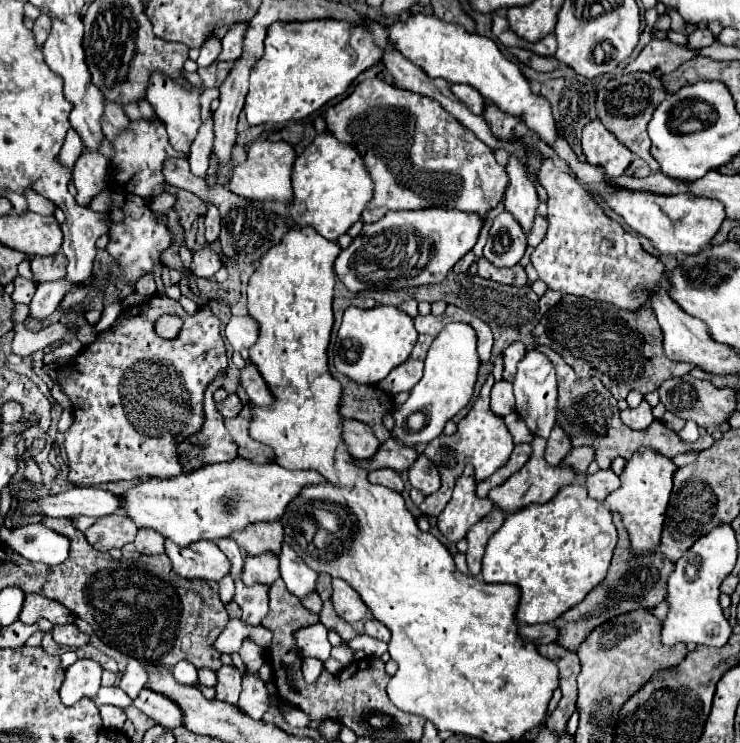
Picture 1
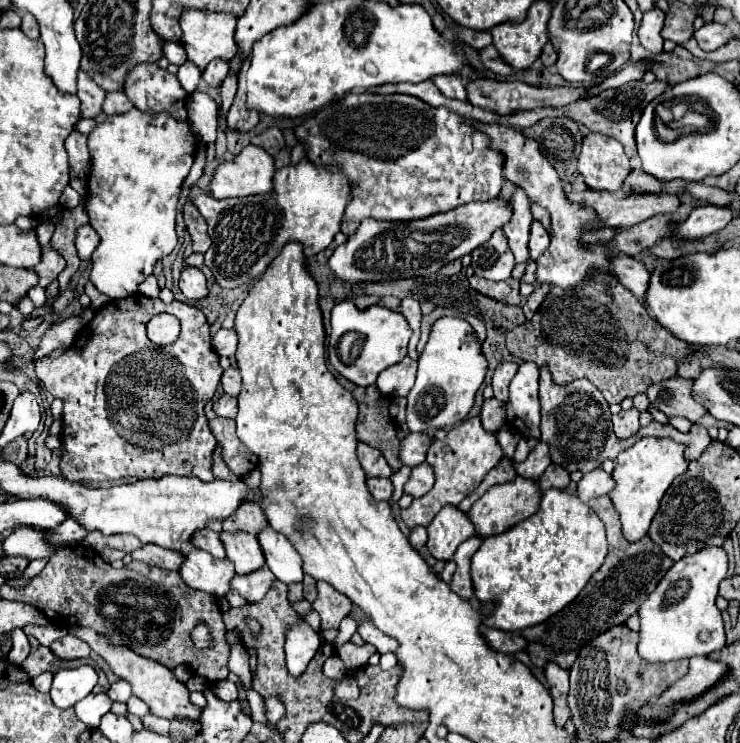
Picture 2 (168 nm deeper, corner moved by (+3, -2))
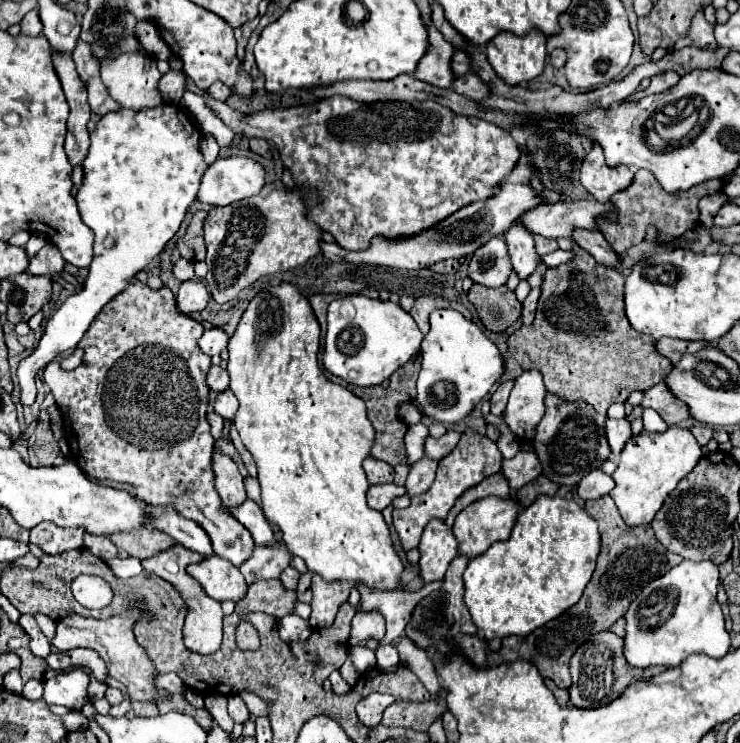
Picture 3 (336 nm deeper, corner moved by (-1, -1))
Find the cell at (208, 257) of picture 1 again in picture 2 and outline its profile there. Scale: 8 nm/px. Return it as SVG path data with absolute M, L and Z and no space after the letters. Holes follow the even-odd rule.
M184 266L178 286L180 286L182 294L188 300L200 300L200 298L204 298L208 294L208 290L206 290L206 276L202 274L202 270L198 270L194 266Z

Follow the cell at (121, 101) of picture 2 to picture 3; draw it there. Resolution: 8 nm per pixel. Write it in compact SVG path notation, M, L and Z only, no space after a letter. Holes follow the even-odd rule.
M92 77L86 81L86 89L88 89L88 103L90 103L90 109L98 115L106 115L108 111L116 111L120 109L120 105L116 105L114 99L110 99L106 87L102 85L100 77ZM102 109L102 111L98 111Z

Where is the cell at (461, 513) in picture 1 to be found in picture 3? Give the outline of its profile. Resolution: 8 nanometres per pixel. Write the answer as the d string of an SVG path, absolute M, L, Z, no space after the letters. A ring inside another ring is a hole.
M434 519L422 533L418 543L420 551L420 579L422 583L440 581L446 575L450 561L458 555L458 543L452 535L452 529L444 525L444 521Z

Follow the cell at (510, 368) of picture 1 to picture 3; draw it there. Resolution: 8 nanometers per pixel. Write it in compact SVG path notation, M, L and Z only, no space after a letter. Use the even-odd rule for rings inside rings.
M514 381L500 383L496 393L490 397L490 413L494 413L494 415L502 415L504 413L506 403L508 403L508 395L512 391L512 385L514 385Z

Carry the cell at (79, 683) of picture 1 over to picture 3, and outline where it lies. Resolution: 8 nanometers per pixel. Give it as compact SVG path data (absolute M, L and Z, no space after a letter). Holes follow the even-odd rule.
M82 669L58 673L44 679L44 701L50 705L64 705L80 711L88 703L88 681L90 677Z

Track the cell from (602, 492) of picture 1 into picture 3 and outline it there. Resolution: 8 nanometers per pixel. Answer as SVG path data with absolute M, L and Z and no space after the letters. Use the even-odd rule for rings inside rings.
M596 469L596 471L590 471L580 483L578 483L578 489L576 493L582 497L582 499L598 499L606 493L610 493L614 489L614 479L610 475L606 475L604 471Z

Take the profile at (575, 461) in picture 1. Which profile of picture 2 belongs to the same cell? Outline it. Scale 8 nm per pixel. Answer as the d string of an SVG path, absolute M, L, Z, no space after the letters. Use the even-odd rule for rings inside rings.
M552 464L552 466L548 466L546 472L538 478L538 484L540 484L540 490L542 490L542 492L546 492L546 490L550 490L550 488L560 488L560 490L564 490L564 488L570 484L570 474L568 474L564 468L560 468L558 464Z

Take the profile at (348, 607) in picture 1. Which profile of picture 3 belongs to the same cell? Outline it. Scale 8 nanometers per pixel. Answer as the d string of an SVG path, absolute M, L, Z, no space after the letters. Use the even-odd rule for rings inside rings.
M312 575L312 615L308 619L308 623L312 625L312 629L318 627L328 627L340 605L348 599L352 583L328 583L324 579L320 579L320 575Z

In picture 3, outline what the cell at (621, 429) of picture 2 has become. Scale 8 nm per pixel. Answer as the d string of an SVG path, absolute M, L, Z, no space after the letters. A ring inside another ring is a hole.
M606 419L606 439L612 447L612 455L618 455L626 441L632 437L630 421L624 419Z

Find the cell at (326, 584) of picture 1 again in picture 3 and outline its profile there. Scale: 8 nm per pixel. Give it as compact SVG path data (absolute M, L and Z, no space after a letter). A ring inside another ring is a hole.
M304 573L298 581L298 587L296 587L296 597L298 601L304 601L304 603L310 603L312 599L312 591L310 591L310 577L312 573Z

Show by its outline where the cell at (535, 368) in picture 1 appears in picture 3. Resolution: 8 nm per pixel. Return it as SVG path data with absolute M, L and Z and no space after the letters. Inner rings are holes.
M524 371L514 381L514 389L502 419L520 443L534 439L536 425L544 417L544 395L546 387L538 371Z

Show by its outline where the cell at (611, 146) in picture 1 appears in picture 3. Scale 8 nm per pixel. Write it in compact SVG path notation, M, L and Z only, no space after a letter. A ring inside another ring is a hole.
M592 145L590 153L584 157L580 169L580 183L584 189L600 203L610 201L610 197L632 183L634 175L628 167L608 167L604 163L604 153L598 145Z

